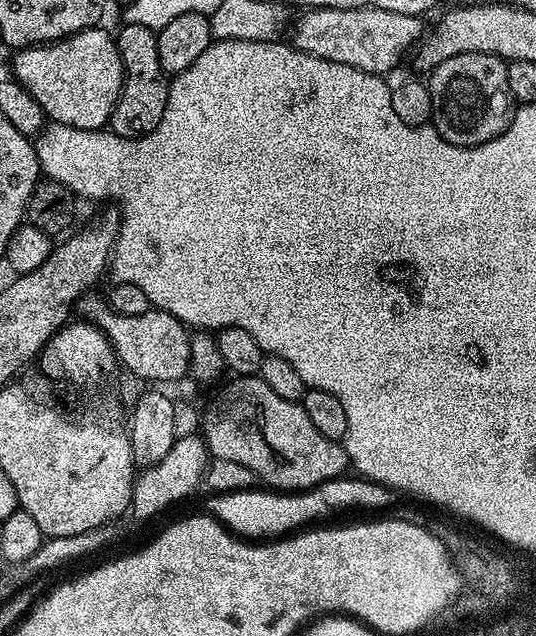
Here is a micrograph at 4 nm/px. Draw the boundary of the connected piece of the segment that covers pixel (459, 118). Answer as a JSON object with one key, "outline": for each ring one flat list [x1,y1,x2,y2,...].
{"outline":[[461,54,444,60,428,74,434,117,432,125,438,135,457,146,479,146,500,136,510,126,512,95,508,84,507,63,491,54]]}

